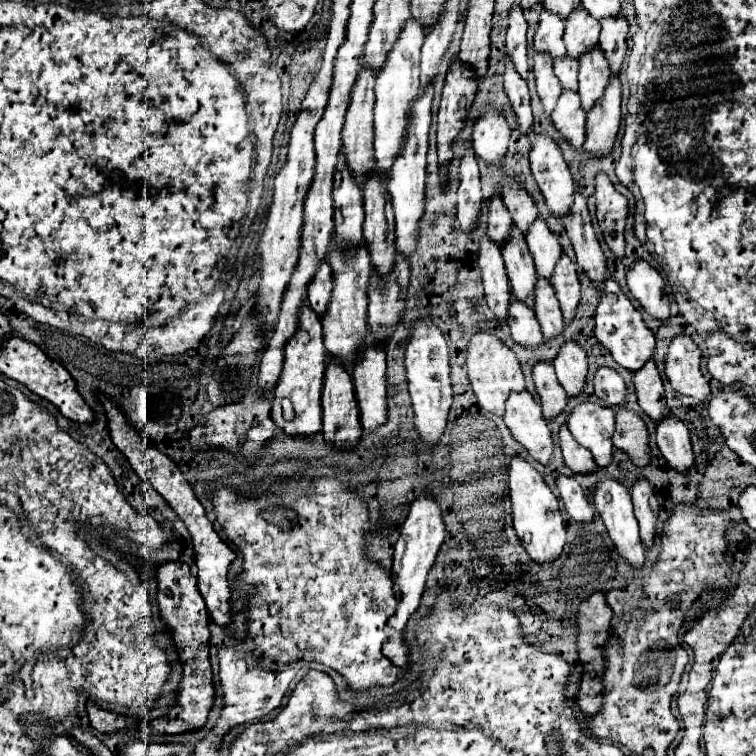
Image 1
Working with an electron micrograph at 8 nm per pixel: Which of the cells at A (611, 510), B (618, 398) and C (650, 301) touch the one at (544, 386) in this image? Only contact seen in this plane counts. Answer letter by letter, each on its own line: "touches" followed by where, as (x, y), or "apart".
A: apart
B: apart
C: apart

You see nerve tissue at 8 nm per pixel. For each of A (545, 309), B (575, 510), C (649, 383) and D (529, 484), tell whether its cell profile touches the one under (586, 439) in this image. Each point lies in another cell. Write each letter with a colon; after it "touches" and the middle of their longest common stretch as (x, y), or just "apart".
A: apart
B: apart
C: apart
D: apart

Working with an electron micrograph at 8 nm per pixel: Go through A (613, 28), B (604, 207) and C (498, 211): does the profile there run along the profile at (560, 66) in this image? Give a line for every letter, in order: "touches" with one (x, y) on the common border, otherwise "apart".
A: apart
B: apart
C: apart

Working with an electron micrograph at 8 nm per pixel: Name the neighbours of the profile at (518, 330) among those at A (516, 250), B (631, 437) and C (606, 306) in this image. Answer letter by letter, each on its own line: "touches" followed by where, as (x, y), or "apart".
A: touches (522, 302)
B: apart
C: apart

